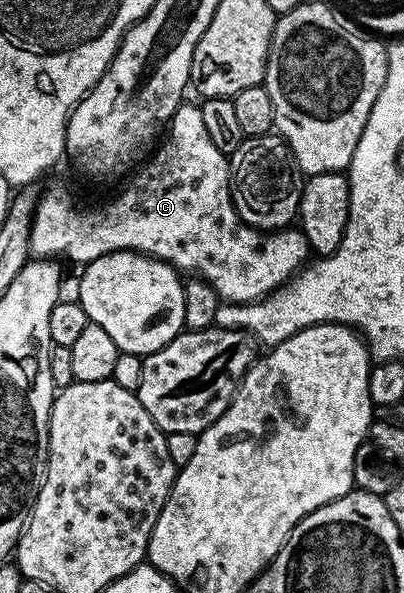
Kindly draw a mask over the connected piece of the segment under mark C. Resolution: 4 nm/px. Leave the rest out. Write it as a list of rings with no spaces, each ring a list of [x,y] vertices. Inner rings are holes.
[[[182,104],[173,114],[164,141],[132,171],[130,182],[102,206],[77,206],[76,196],[67,187],[47,187],[45,195],[42,193],[33,207],[29,253],[37,260],[57,260],[60,254],[66,254],[71,261],[84,264],[111,252],[134,250],[137,254],[148,254],[160,262],[168,262],[178,272],[193,270],[189,272],[209,282],[218,298],[226,303],[257,302],[266,298],[306,265],[311,251],[300,229],[266,232],[249,226],[238,216],[229,191],[229,163],[227,155],[219,152],[219,148],[211,144],[211,136],[207,136],[200,105]]]

